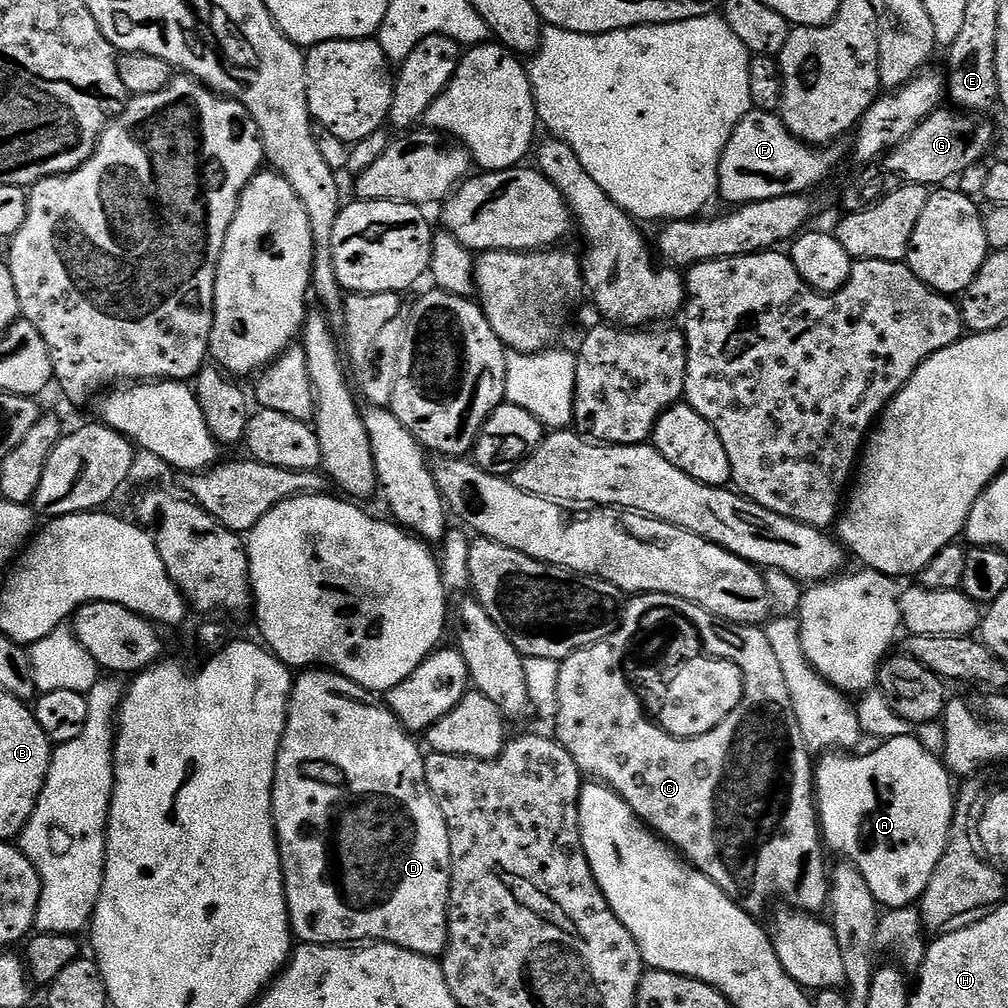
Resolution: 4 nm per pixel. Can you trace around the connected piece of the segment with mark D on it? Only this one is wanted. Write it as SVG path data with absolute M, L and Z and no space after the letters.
M304 670L293 679L292 695L288 698L288 721L284 737L278 750L276 759L276 773L272 783L272 820L276 824L276 839L280 842L280 861L282 862L282 874L284 875L284 889L286 890L286 902L288 903L288 922L292 926L292 935L297 941L306 944L322 944L325 946L356 946L361 942L379 942L382 944L397 944L400 948L410 950L414 954L443 957L444 947L448 945L448 895L450 894L450 878L452 877L452 863L450 862L450 834L446 830L446 818L442 818L442 810L438 802L434 802L434 794L430 794L430 786L426 786L426 774L424 773L425 753L415 744L413 733L407 732L400 720L391 712L387 703L375 704L373 697L362 686L358 686L350 678L346 678L340 672L331 670Z

